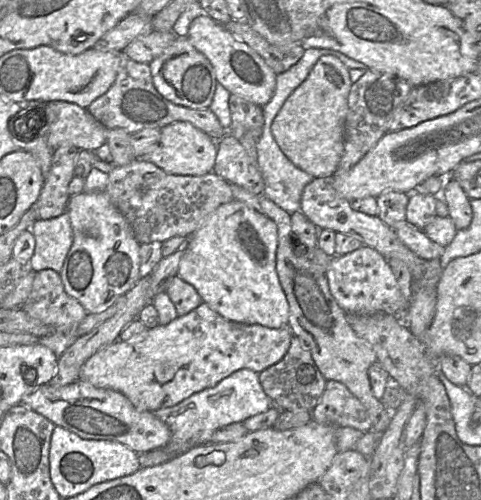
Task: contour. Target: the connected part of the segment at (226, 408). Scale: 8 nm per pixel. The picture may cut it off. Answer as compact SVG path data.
M241 369L216 386L195 393L176 406L162 408L154 413L171 432L170 440L163 448L170 453L170 458L173 458L195 446L208 443L217 429L233 423L242 423L252 416L268 411L271 406L272 402L260 384L259 373Z

